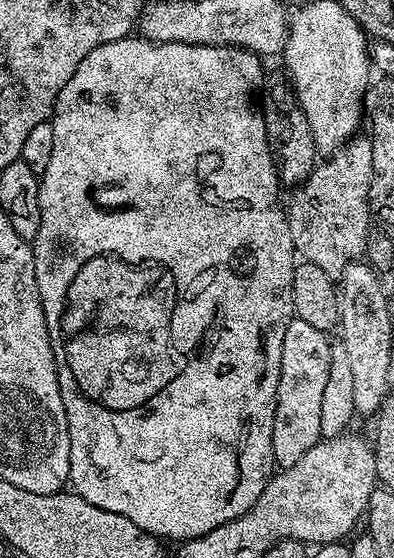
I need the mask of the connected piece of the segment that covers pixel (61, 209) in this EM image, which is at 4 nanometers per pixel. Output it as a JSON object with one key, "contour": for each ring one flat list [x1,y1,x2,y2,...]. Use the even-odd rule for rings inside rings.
{"contour":[[129,37,110,41,106,45,98,45,74,69,74,77,62,85,62,93,58,93,56,104,50,120,54,129,54,150,50,152,50,161,44,174,40,176,40,212,42,221,38,225,38,233,30,242,34,257,34,277,38,281,38,293,42,301,42,309,46,317,46,325,50,333,50,345,54,349,54,361,58,373,58,389,62,393,62,405,66,409,66,425,70,429,70,480,71,490,81,495,90,505,98,505,98,509,106,509,106,513,118,513,118,517,126,517,126,521,134,521,138,529,155,535,161,541,176,539,187,541,208,535,218,525,226,525,242,513,246,513,258,501,258,497,266,489,268,480,274,474,272,458,272,426,274,425,274,409,278,393,278,377,282,369,282,341,286,337,286,325,294,317,292,310,292,282,294,269,298,262,296,247,292,244,288,216,285,204,280,203,282,184,276,173,276,161,268,146,268,134,261,108,258,106,256,90,264,79,264,67,261,56,244,47,229,47,222,44,180,44,153,43,143,37]]}

